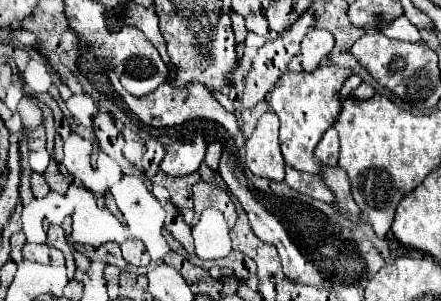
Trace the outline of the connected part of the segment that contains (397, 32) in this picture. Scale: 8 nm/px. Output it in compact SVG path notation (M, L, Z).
M406 16L396 18L394 22L390 22L390 26L382 26L380 32L382 32L384 36L388 36L388 38L406 40L406 42L418 42L418 40L422 40L418 28L416 28Z

